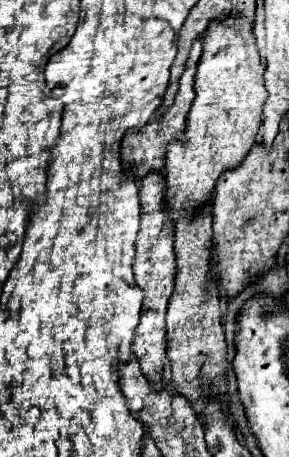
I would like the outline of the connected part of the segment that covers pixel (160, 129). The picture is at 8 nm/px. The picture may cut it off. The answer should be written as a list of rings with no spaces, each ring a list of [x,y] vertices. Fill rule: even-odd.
[[[197,38],[191,46],[191,54],[189,54],[189,60],[187,60],[187,66],[185,66],[185,72],[179,80],[179,92],[173,100],[173,104],[167,108],[167,112],[163,112],[161,116],[155,116],[151,122],[147,122],[141,130],[129,130],[123,138],[123,144],[121,144],[121,160],[125,166],[129,164],[135,164],[135,174],[139,178],[143,178],[145,174],[149,172],[155,172],[155,170],[163,170],[165,166],[165,148],[167,148],[167,142],[171,138],[183,138],[183,122],[187,118],[187,110],[191,108],[191,102],[195,100],[195,92],[193,92],[193,80],[195,80],[195,72],[197,72],[197,62],[199,62],[199,54],[201,54],[201,44],[203,44],[203,38]]]

